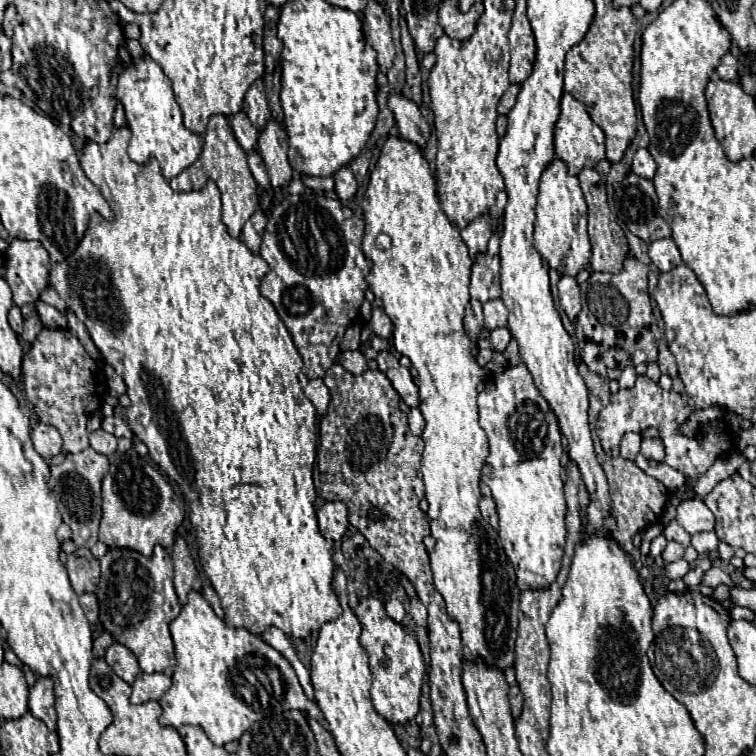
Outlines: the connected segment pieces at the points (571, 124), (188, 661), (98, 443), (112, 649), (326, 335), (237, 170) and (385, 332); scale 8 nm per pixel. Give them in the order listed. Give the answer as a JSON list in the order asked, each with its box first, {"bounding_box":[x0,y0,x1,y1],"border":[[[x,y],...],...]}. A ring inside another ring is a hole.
[{"bounding_box":[554,93,605,175],"border":[[[570,93],[562,95],[560,103],[562,111],[554,127],[554,147],[556,147],[556,157],[562,159],[568,165],[568,173],[578,175],[580,169],[593,168],[600,160],[605,159],[605,135],[598,125],[592,123],[590,115],[586,113],[584,103],[574,99]]]},{"bounding_box":[160,591,326,745],"border":[[[192,591],[188,595],[188,603],[170,623],[170,633],[176,649],[176,667],[172,687],[160,699],[162,725],[174,729],[198,725],[214,745],[236,741],[264,715],[290,709],[308,711],[310,717],[326,727],[322,711],[306,697],[292,665],[260,637],[246,629],[226,627],[202,593]]]},{"bounding_box":[90,429,118,457],"border":[[[98,429],[98,431],[90,433],[90,445],[92,445],[92,449],[96,449],[98,453],[110,457],[110,455],[116,453],[116,445],[118,445],[118,441],[116,441],[114,435],[110,435],[110,433]]]},{"bounding_box":[106,643,140,683],"border":[[[114,643],[106,649],[106,663],[114,669],[114,673],[118,677],[122,677],[126,683],[132,683],[136,679],[136,675],[140,673],[140,667],[138,667],[138,661],[136,657],[132,655],[130,649],[126,649],[124,645],[120,643]]]},{"bounding_box":[260,193,372,379],"border":[[[316,193],[288,195],[278,203],[262,235],[260,257],[270,265],[270,273],[264,275],[260,283],[260,293],[274,305],[278,317],[292,335],[292,341],[302,355],[303,371],[308,379],[324,377],[326,369],[340,355],[340,341],[352,319],[358,317],[360,305],[364,301],[364,291],[368,289],[366,275],[372,263],[362,253],[362,233],[364,221],[354,217],[354,213],[344,207],[338,199],[330,199]]]},{"bounding_box":[170,115,258,239],"border":[[[214,115],[208,123],[206,135],[204,135],[204,149],[194,165],[190,165],[186,171],[182,171],[178,177],[170,181],[170,187],[176,193],[196,191],[202,189],[206,183],[214,181],[222,193],[222,221],[228,227],[228,233],[238,239],[242,233],[244,223],[258,211],[258,185],[248,169],[246,153],[240,149],[232,127],[224,115]]]},{"bounding_box":[370,307,392,339],"border":[[[382,307],[372,309],[370,325],[372,325],[374,333],[376,333],[376,335],[380,335],[382,339],[388,339],[388,337],[392,335],[392,321],[388,319],[388,315],[384,313],[384,309],[382,309]]]}]

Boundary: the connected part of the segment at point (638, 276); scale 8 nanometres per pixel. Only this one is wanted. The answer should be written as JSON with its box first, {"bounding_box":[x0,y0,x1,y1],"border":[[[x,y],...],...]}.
{"bounding_box":[576,255,658,379],"border":[[[628,255],[624,261],[624,269],[620,273],[616,273],[616,275],[592,273],[590,279],[580,285],[580,289],[582,289],[582,311],[576,317],[576,339],[578,339],[578,347],[580,347],[580,357],[594,373],[600,373],[602,377],[618,379],[626,365],[656,361],[658,323],[652,315],[646,275],[648,275],[648,265],[644,265],[638,259],[634,259],[632,255]]]}

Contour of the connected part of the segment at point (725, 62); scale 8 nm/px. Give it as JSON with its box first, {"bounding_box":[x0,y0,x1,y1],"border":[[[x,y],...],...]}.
{"bounding_box":[716,53,738,81],"border":[[[726,53],[720,59],[720,65],[718,65],[716,73],[718,73],[720,79],[726,79],[726,81],[734,81],[738,77],[738,61],[734,59],[732,53]]]}

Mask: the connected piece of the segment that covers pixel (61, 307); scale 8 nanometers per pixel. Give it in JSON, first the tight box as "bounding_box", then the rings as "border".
{"bounding_box":[40,285,66,311],"border":[[[48,285],[42,293],[40,293],[40,299],[44,301],[44,303],[50,303],[50,305],[56,307],[59,311],[66,311],[66,303],[60,299],[60,295],[56,293],[56,289],[52,287],[52,285]]]}

